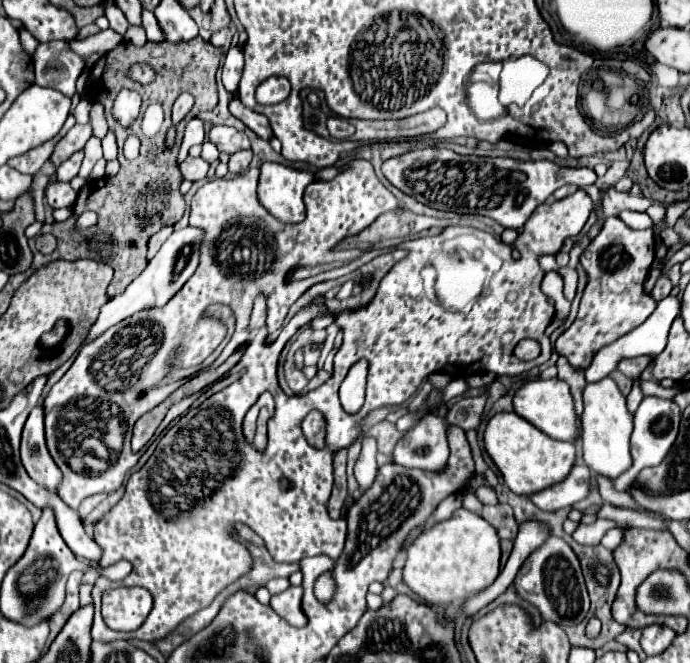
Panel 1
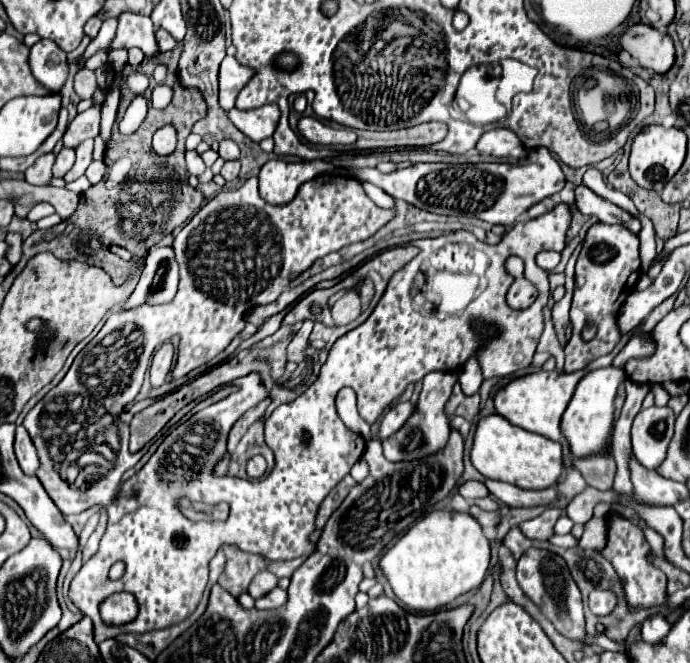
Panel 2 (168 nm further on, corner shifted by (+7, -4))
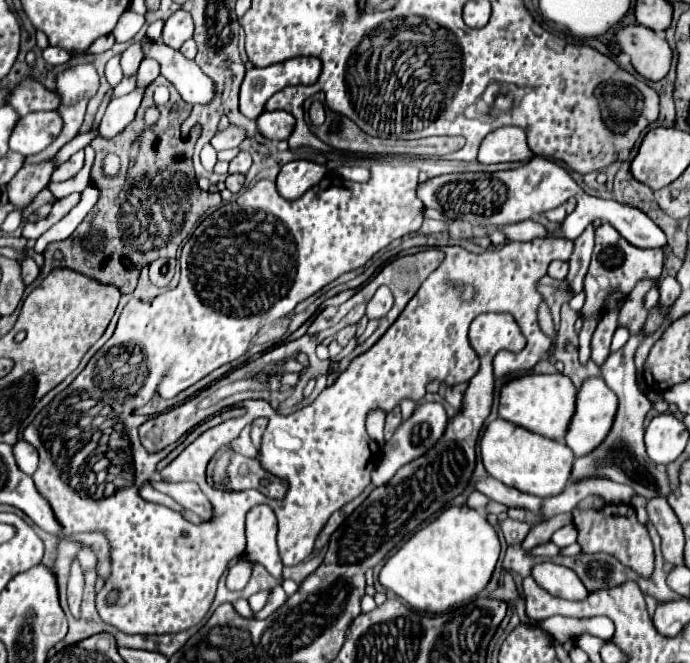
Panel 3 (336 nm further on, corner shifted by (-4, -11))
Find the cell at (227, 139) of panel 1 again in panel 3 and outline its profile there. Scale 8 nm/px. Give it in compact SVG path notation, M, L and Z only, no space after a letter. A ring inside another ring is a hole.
M241 151L231 163L229 163L229 173L247 173L251 167L251 155L247 151Z

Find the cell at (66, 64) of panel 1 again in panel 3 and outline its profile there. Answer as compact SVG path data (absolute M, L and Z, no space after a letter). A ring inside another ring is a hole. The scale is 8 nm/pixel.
M47 47L43 51L43 59L49 63L49 65L61 65L61 63L67 63L71 59L71 55L67 51L63 51L61 47Z

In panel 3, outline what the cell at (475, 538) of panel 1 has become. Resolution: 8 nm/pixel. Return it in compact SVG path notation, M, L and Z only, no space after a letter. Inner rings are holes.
M450 504L435 521L431 521L427 527L417 531L395 555L387 559L387 563L379 573L379 583L385 589L397 593L411 607L431 615L439 615L451 611L463 601L477 597L489 585L497 557L499 557L499 537L495 529L489 525L487 517L475 509L469 509L467 505Z

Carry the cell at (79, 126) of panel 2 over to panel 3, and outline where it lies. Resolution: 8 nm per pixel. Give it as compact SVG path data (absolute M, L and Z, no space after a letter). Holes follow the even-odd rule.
M133 89L129 95L117 97L107 105L105 115L101 117L101 123L97 127L99 137L111 139L117 133L121 133L135 117L135 111L143 99L143 89Z

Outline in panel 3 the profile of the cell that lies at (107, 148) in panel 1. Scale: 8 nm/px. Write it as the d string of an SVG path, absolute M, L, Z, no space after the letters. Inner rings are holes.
M135 41L135 43L129 45L129 49L125 49L121 53L121 69L123 69L123 75L125 77L135 75L137 69L139 69L141 59L143 59L143 53L139 51L139 41Z

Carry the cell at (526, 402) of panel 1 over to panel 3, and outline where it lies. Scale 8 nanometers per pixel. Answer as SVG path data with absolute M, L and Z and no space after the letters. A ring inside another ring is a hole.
M523 375L513 381L509 381L501 389L501 399L499 399L499 415L507 419L509 423L521 425L523 429L531 433L539 433L545 437L551 437L555 441L563 441L567 433L567 423L571 423L575 415L575 399L577 399L577 389L573 381L563 375Z

